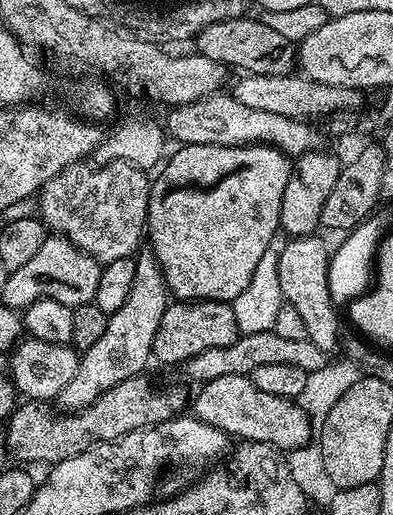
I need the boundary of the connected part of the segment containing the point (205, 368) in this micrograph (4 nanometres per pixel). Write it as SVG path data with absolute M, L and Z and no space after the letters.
M274 330L241 334L227 348L207 348L197 358L190 358L187 369L197 384L204 384L211 380L219 380L219 376L243 376L255 372L255 368L263 364L291 364L294 368L301 368L306 372L323 369L327 365L326 351L321 350L308 338L303 340L286 340Z

